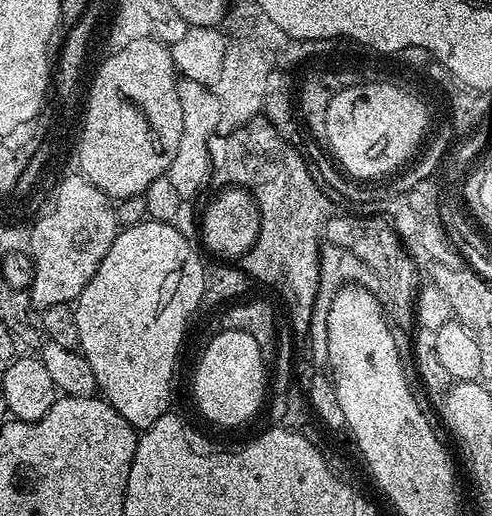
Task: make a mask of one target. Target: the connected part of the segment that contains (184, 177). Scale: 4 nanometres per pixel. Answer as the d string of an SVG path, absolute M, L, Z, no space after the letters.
M186 80L178 82L179 102L181 103L181 143L177 143L177 155L173 155L173 163L165 176L173 183L177 195L184 199L195 199L211 181L211 152L209 143L216 136L219 120L222 117L222 104L218 101L214 88L202 86Z

